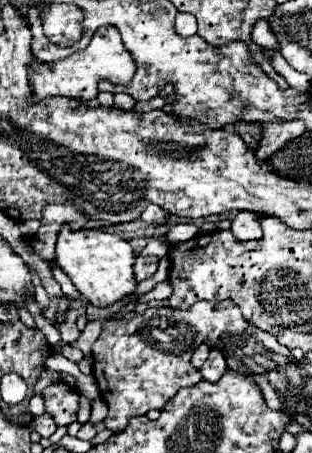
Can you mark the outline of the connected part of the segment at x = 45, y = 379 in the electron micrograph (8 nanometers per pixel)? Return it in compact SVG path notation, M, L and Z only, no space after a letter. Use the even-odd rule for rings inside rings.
M42 371L40 375L40 379L37 381L34 387L34 393L41 393L44 388L49 386L50 384L57 382L58 379L55 378L57 375L51 371Z

